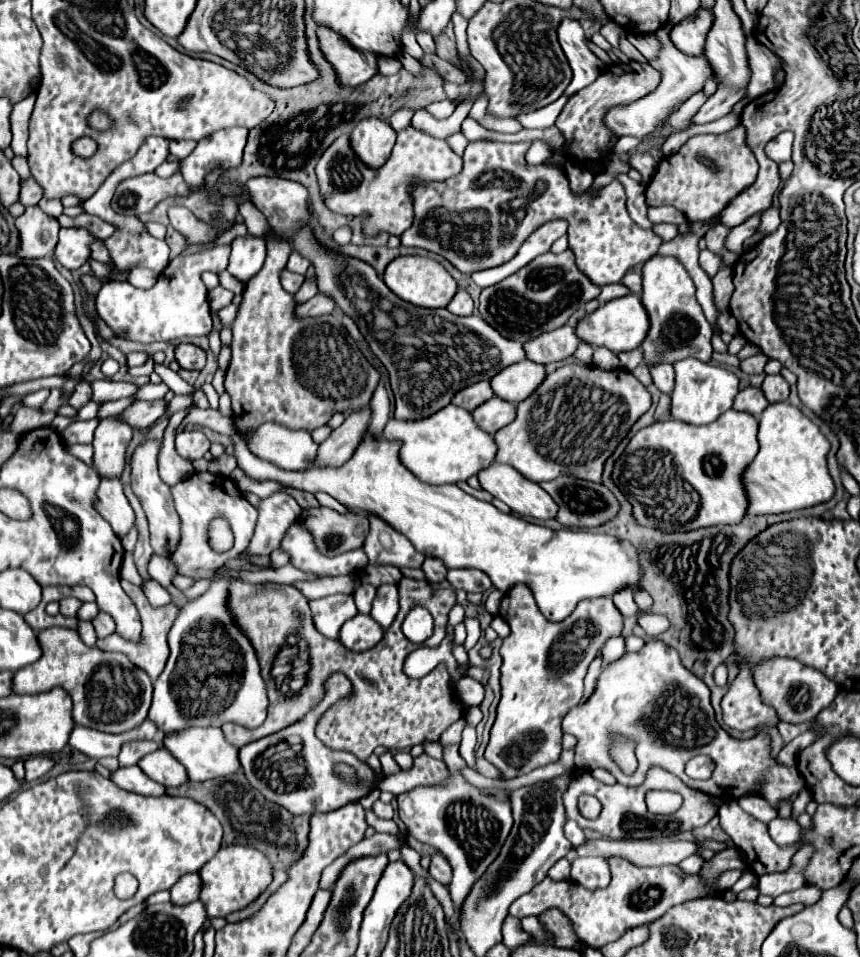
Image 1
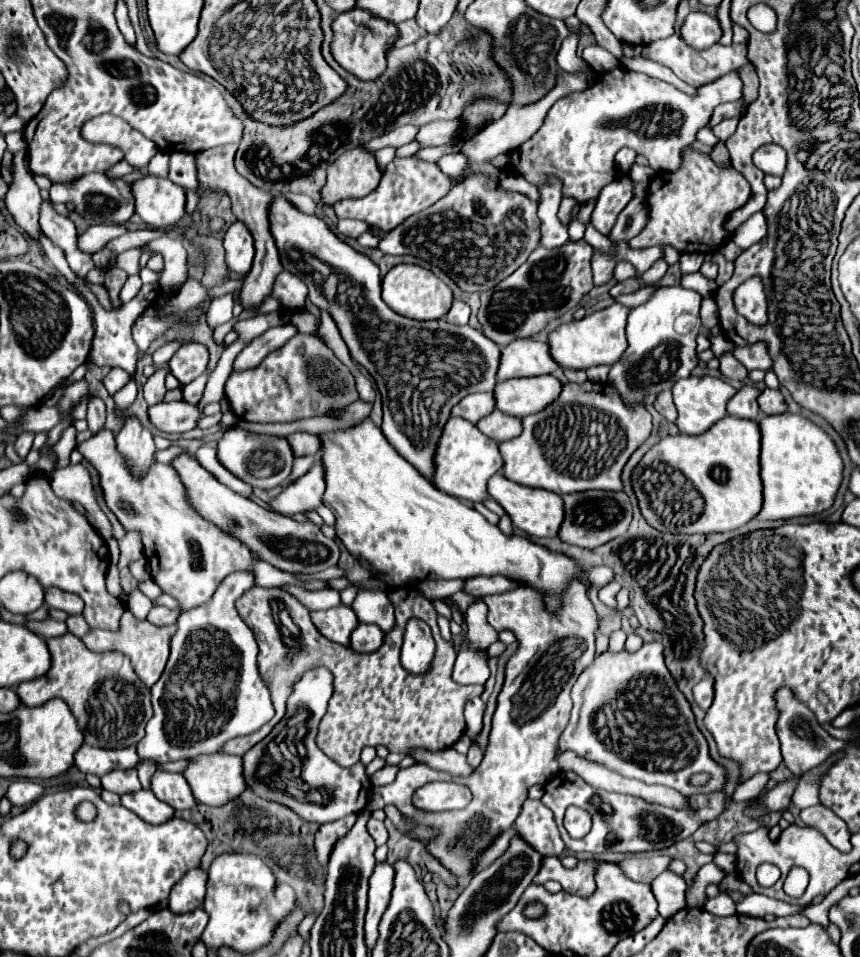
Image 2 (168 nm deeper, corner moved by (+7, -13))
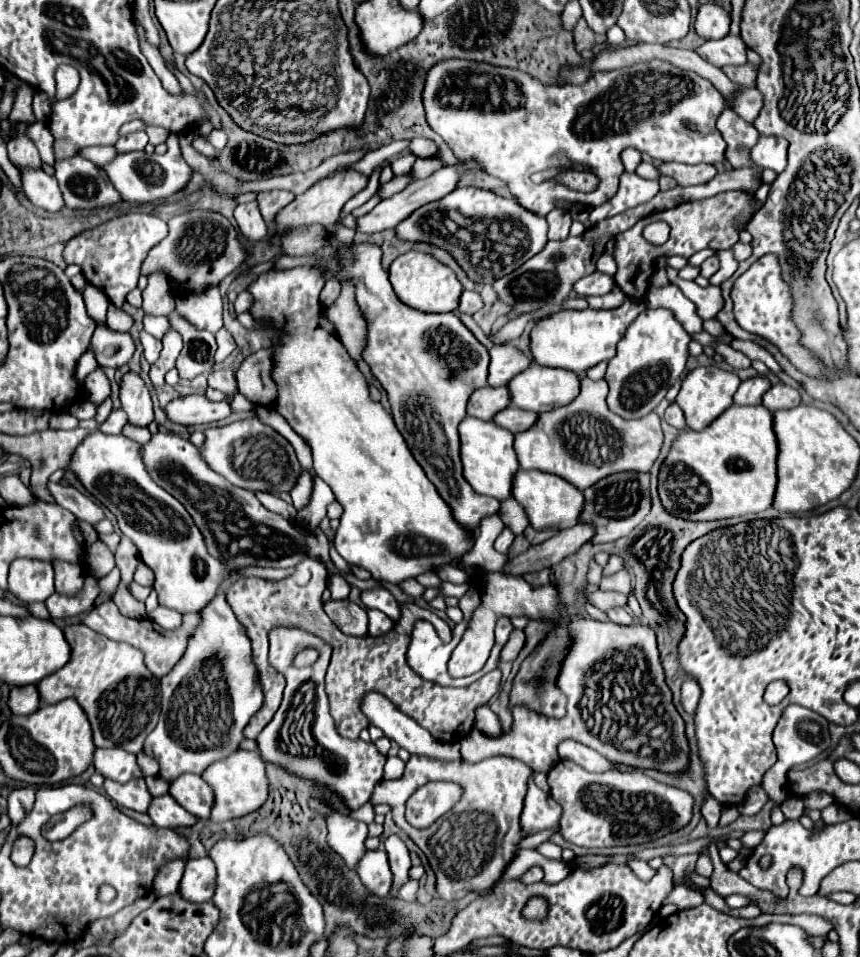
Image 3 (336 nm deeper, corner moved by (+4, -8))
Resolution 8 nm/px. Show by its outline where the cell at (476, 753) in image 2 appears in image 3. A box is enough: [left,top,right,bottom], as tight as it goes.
[461,616,689,774]

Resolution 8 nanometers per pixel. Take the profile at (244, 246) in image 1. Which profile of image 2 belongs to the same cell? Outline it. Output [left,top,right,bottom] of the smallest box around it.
[224,221,254,277]

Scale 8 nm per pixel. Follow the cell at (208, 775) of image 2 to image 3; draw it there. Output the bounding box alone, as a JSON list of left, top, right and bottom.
[201,750,267,822]

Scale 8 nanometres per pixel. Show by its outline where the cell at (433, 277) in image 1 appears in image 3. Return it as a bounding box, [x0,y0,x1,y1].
[389,252,463,312]

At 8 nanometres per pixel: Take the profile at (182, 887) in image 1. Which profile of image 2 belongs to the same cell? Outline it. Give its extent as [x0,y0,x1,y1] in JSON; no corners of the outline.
[170,869,208,913]

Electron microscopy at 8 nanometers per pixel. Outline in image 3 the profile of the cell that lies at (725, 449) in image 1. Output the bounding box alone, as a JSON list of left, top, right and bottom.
[657,406,775,522]

